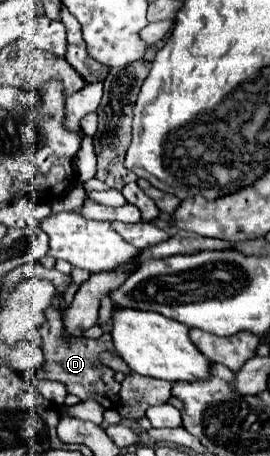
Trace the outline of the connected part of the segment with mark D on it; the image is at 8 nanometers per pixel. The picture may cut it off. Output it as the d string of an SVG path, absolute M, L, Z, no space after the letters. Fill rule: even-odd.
M47 324L39 330L39 336L43 340L43 356L45 356L45 366L43 366L43 378L47 380L57 380L61 384L65 384L69 394L79 396L81 400L93 398L93 400L105 400L105 396L111 396L111 406L117 408L119 406L119 390L121 386L115 382L115 372L105 366L101 362L101 352L111 352L113 356L119 356L119 352L113 346L111 334L103 334L99 340L89 340L89 338L77 338L73 344L65 344L61 340L61 330L59 336L53 334L53 328L49 328ZM97 392L97 396L93 396Z

